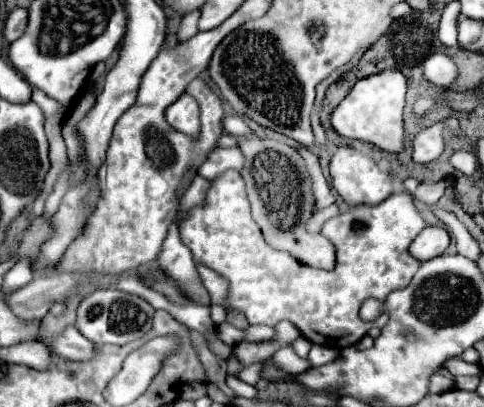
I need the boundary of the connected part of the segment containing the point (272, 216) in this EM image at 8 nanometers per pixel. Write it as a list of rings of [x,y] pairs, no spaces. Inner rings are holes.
[[[241,139],[239,147],[247,157],[243,169],[243,179],[247,183],[247,197],[253,207],[253,221],[263,231],[265,241],[279,251],[287,251],[297,261],[319,267],[335,267],[335,245],[323,235],[311,235],[305,231],[305,223],[315,213],[315,197],[311,189],[311,175],[299,151],[291,145],[279,141],[259,141],[259,139]]]

